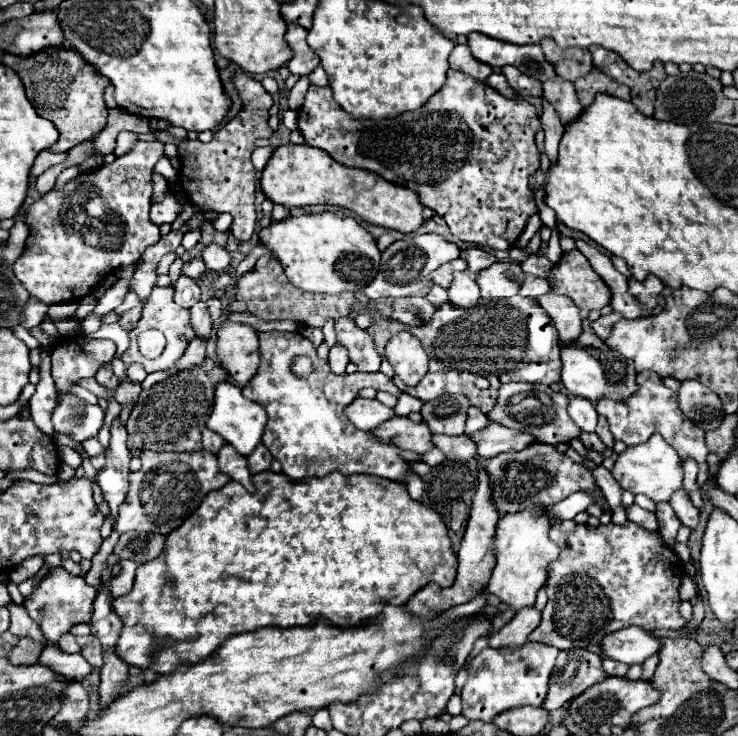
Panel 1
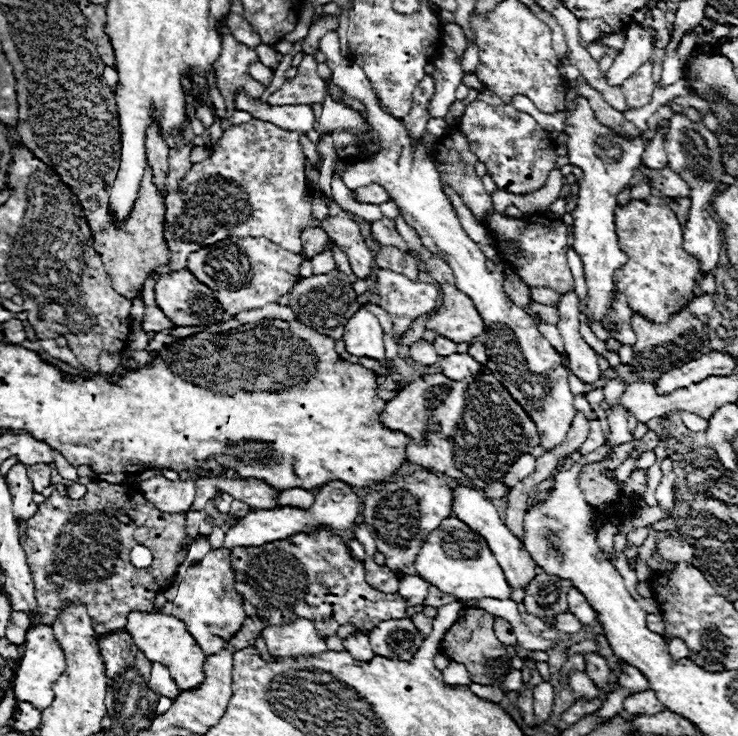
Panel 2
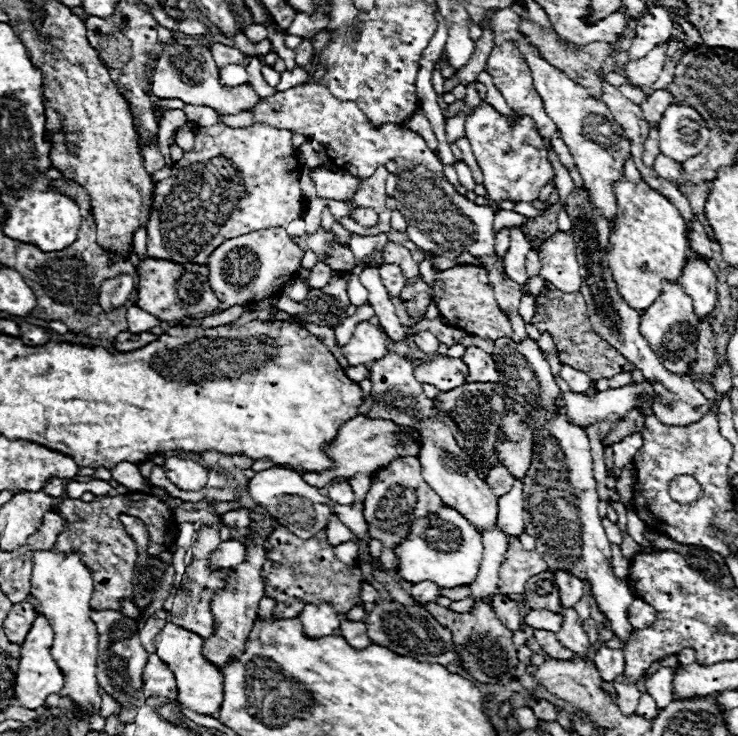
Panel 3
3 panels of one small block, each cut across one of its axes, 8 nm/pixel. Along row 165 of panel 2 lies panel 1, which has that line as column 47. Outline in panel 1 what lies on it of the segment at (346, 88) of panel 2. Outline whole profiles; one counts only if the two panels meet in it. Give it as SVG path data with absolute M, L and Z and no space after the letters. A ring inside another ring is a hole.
M44 350L42 362L40 362L40 382L36 384L36 392L30 398L28 408L30 408L30 418L34 420L34 424L44 434L50 434L50 436L54 434L54 428L50 422L50 414L54 406L56 406L56 388L54 388L54 380L48 368L48 350Z

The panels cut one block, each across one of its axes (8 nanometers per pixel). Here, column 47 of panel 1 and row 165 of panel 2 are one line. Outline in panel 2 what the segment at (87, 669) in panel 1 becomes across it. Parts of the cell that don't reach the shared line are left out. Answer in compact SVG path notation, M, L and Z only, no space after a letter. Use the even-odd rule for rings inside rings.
M658 134L656 138L652 138L652 140L646 144L642 162L644 162L644 166L654 168L654 170L666 168L668 156L666 156L666 150L664 150L664 146L662 146L662 136L660 136L660 134Z

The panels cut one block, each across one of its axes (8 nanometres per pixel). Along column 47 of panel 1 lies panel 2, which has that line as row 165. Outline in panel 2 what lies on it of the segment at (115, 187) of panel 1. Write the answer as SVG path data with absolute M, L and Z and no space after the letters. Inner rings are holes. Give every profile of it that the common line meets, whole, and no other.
M250 120L248 124L230 126L224 130L220 138L220 146L214 148L212 156L204 162L192 166L186 178L180 184L178 192L166 192L166 224L164 238L170 248L170 270L182 270L186 266L188 254L196 246L210 246L212 242L220 242L220 238L236 236L236 238L266 238L284 246L288 252L302 252L300 232L312 220L312 200L314 192L306 184L304 176L304 154L298 144L300 134L292 134L288 130L280 130L268 122Z

